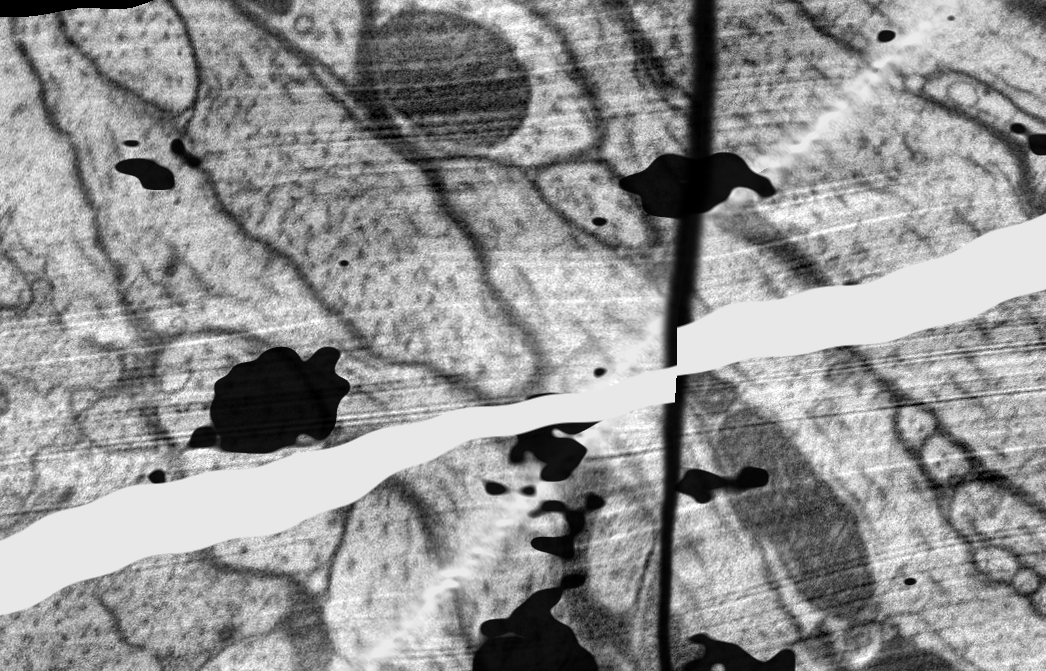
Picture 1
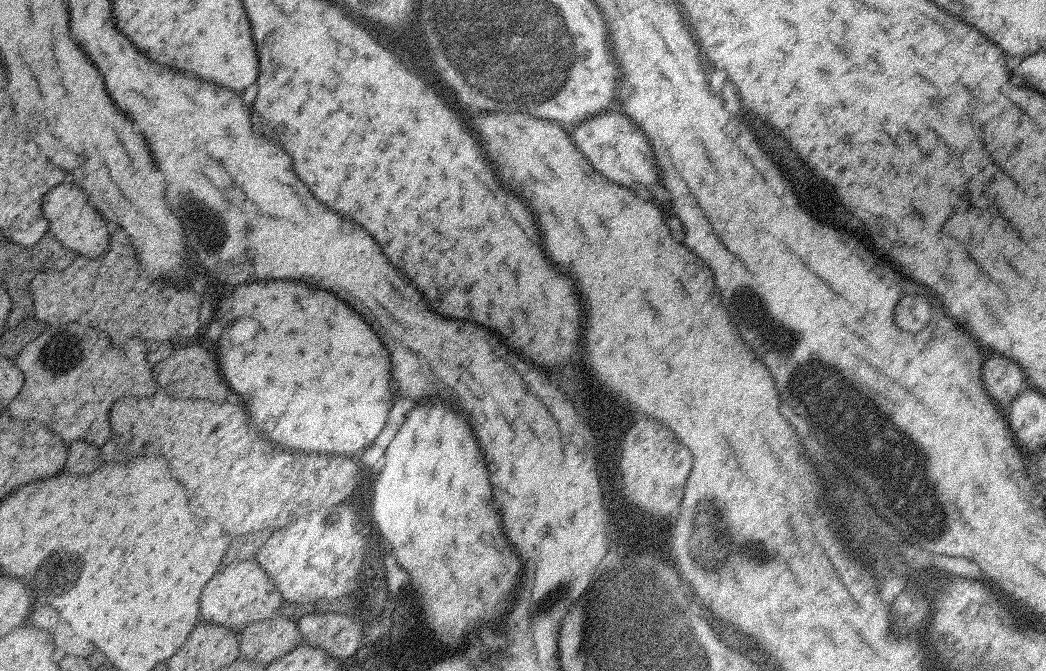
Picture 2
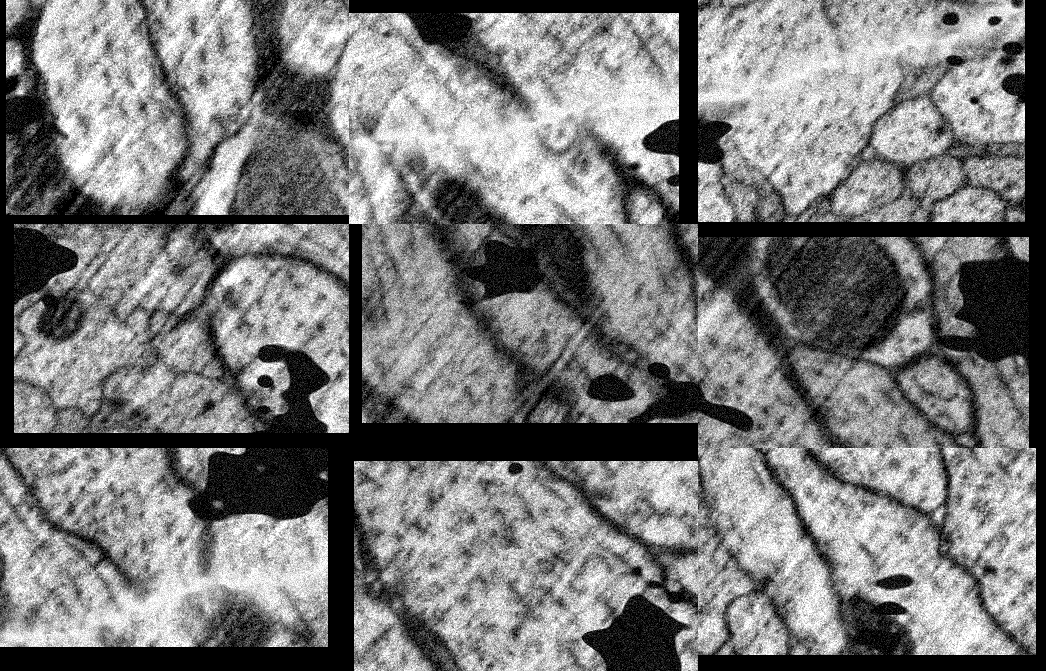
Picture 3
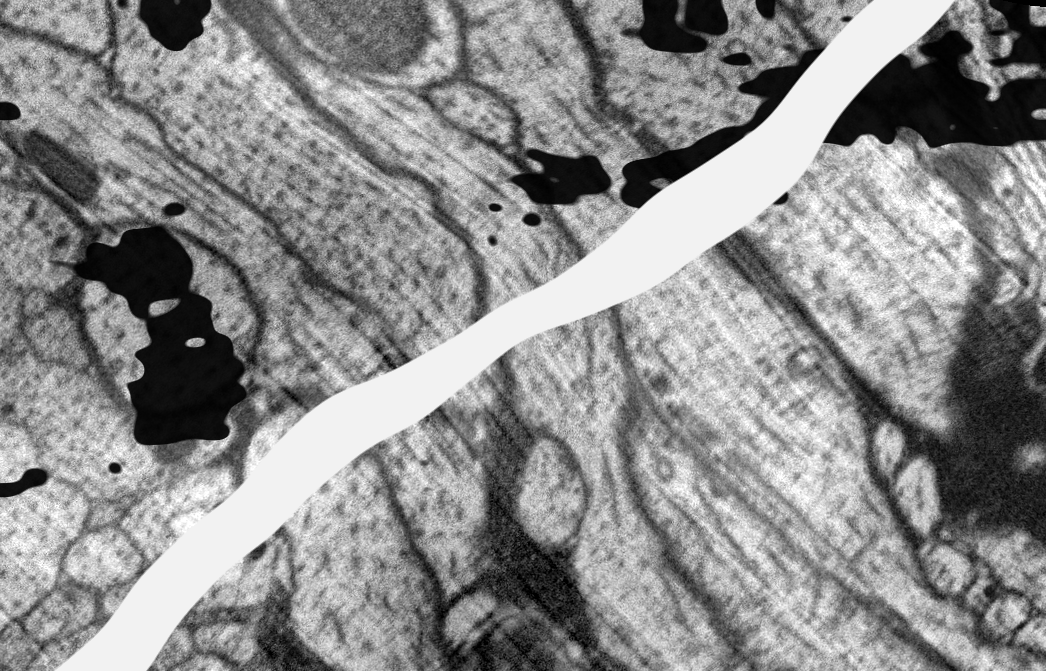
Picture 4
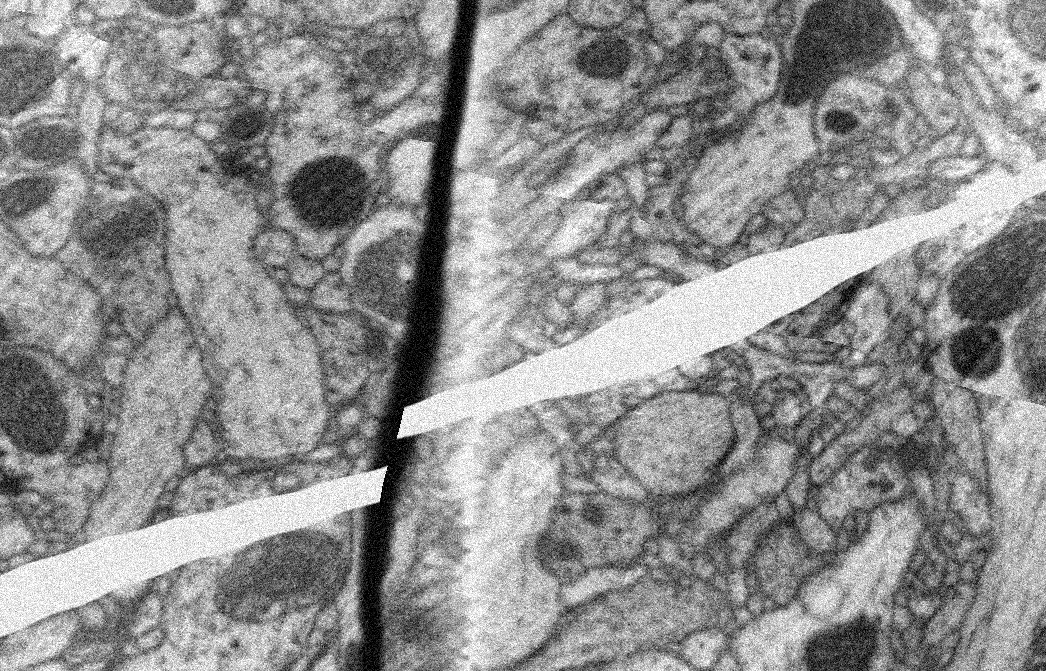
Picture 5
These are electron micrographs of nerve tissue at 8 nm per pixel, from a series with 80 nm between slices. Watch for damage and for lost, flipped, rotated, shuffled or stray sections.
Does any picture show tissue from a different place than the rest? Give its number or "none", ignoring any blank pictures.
5

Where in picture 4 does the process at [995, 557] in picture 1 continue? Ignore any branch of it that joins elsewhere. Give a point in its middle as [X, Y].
[949, 571]

